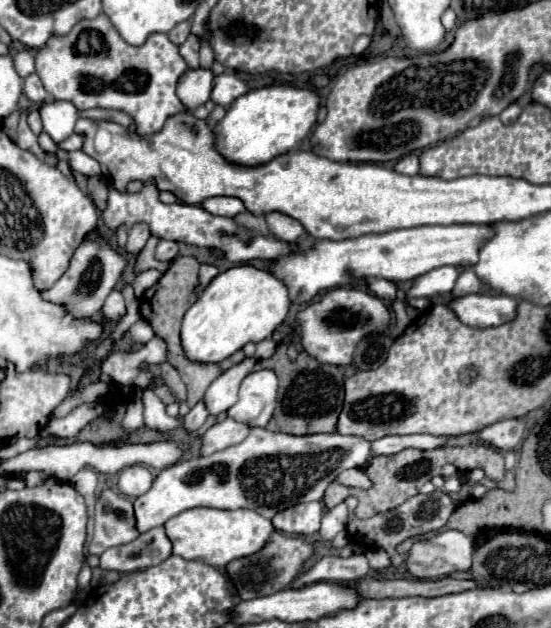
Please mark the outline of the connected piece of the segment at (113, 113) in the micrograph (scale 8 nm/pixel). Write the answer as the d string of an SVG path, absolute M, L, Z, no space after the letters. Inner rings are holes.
M81 110L79 116L91 118L91 120L111 120L111 122L117 122L117 124L125 126L125 128L129 128L133 124L129 114L119 112L119 110Z

